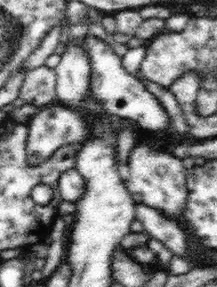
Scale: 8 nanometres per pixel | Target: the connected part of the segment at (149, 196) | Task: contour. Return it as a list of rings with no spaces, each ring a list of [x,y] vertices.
[[[140,141],[134,145],[134,149],[128,155],[128,169],[130,171],[125,183],[136,204],[148,204],[176,221],[180,219],[183,215],[184,203],[188,198],[188,189],[185,185],[186,168],[178,156],[160,147],[154,147],[146,141]]]

